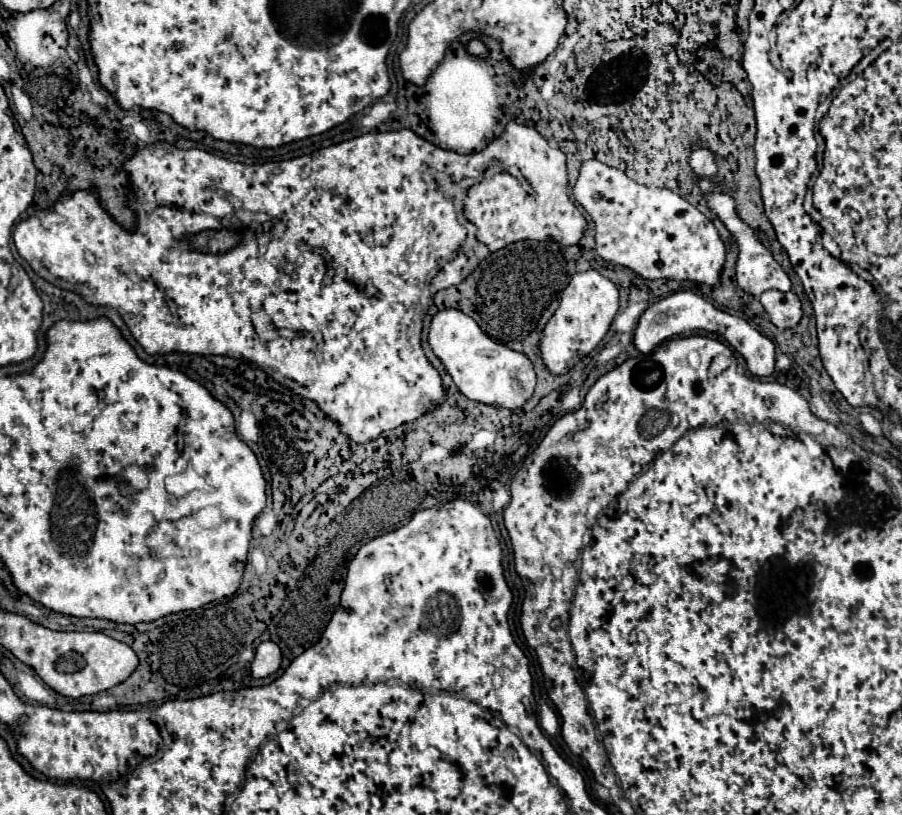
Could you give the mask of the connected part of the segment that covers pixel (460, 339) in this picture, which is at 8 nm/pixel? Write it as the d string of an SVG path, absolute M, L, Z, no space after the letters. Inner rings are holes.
M461 310L439 312L431 320L429 328L429 346L435 356L445 364L455 386L473 402L487 406L497 406L505 410L523 408L523 404L533 396L535 390L535 370L525 354L519 354L489 336L485 336L479 324ZM449 316L449 322L443 322Z

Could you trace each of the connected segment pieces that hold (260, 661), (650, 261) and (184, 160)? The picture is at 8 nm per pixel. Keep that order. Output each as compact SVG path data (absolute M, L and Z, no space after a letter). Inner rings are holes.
M261 642L255 650L255 658L251 662L251 676L253 678L267 678L269 674L277 672L281 666L281 650L275 642Z
M585 160L573 186L573 196L595 222L595 250L603 260L625 266L645 280L691 280L707 286L721 282L725 244L719 238L719 232L707 216L681 196L675 196L675 192L641 186L617 168L605 166L599 160Z
M509 122L503 136L493 140L485 150L466 156L433 146L411 130L363 134L309 156L261 166L235 164L205 150L179 150L169 144L161 144L161 157L155 156L150 149L138 149L124 166L131 174L133 202L137 194L137 204L129 204L139 218L135 234L107 216L99 206L95 190L79 190L71 196L63 194L47 216L45 212L37 212L19 222L12 239L19 256L35 270L35 274L67 290L93 290L93 296L83 294L89 304L115 308L145 352L223 354L247 360L265 370L285 388L317 402L319 408L341 426L343 434L357 444L365 444L385 430L421 418L421 414L429 412L443 400L445 390L439 372L429 368L429 360L421 348L421 320L431 306L435 292L455 282L459 284L477 264L471 264L471 254L453 256L463 246L467 230L457 222L455 208L451 198L445 196L443 186L437 180L425 178L425 172L439 170L459 184L463 178L477 178L487 170L503 172L507 166L517 166L521 170L523 178L533 188L537 202L533 202L533 196L529 196L511 176L493 176L479 182L479 186L469 190L465 200L465 218L479 228L477 240L487 244L489 252L517 240L549 239L565 246L577 244L585 230L585 218L567 196L565 154L559 148L551 148L537 130L515 122ZM139 192L153 208L139 208ZM245 212L267 214L271 218L253 230L247 224L243 226L243 220L247 220ZM275 220L285 224L283 234L271 232ZM207 228L239 230L243 234L243 246L233 248L223 256L189 252L189 234ZM257 232L267 236L265 248L261 246ZM85 252L95 256L95 264L85 260ZM257 310L265 310L277 330L287 328L297 332L297 336L279 336L277 340L263 342L251 322L251 314ZM313 330L323 334L323 358L317 356L317 343L311 336Z

